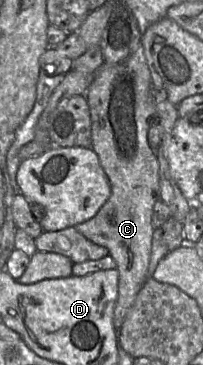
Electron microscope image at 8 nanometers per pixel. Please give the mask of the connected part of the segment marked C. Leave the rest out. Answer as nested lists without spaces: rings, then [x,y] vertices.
[[[142,43],[124,61],[119,63],[103,63],[95,73],[85,97],[87,99],[92,131],[91,148],[99,157],[111,185],[111,195],[99,212],[90,220],[75,226],[79,233],[95,244],[108,250],[109,255],[116,262],[119,273],[118,295],[113,314],[113,324],[116,331],[122,326],[127,312],[133,305],[137,294],[147,279],[147,269],[151,254],[151,243],[155,228],[152,215],[155,203],[160,199],[159,162],[156,150],[148,142],[150,126],[158,122],[156,99],[153,94],[153,84],[147,65]]]

